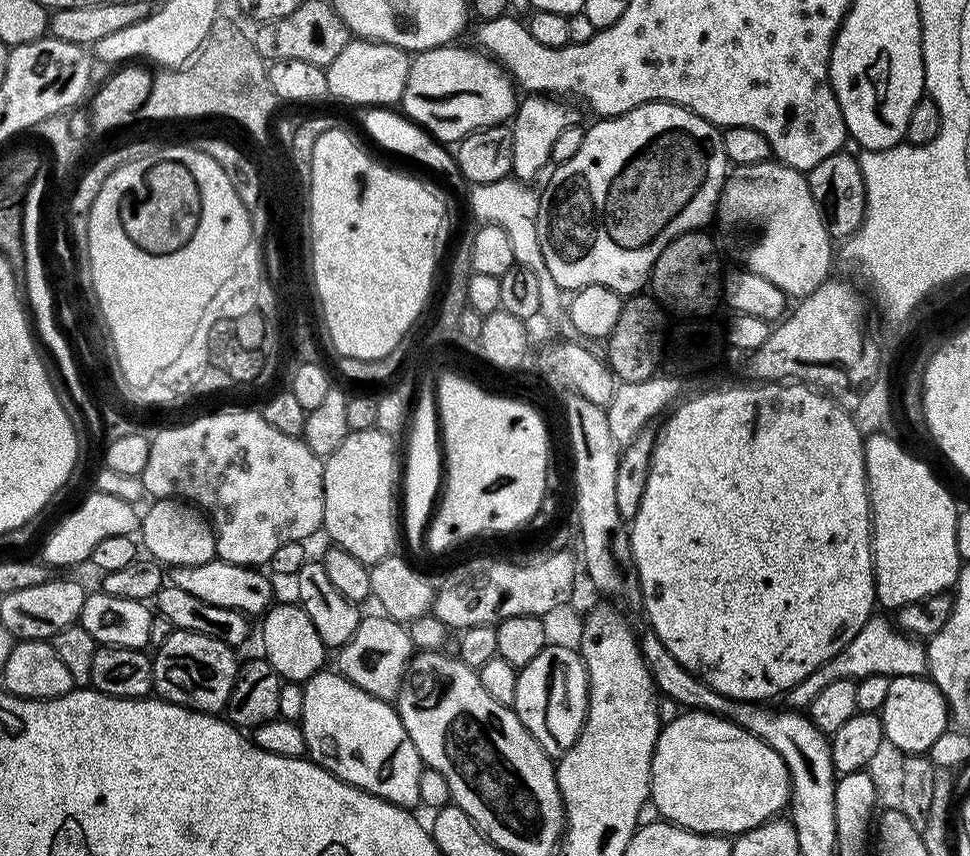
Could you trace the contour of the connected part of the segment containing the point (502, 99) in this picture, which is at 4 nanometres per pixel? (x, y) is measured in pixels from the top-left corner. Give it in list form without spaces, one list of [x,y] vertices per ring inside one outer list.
[[[456,47],[415,53],[408,65],[402,101],[403,115],[445,146],[455,145],[472,132],[507,125],[518,103],[518,89],[506,69],[487,54]]]

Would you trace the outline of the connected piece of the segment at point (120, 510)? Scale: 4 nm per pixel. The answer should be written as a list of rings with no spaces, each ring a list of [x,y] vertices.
[[[95,490],[90,494],[49,534],[44,540],[43,563],[56,568],[72,568],[75,564],[91,561],[94,546],[106,538],[132,536],[141,527],[142,516],[136,504],[126,502],[122,498],[114,498],[114,494],[102,494]]]

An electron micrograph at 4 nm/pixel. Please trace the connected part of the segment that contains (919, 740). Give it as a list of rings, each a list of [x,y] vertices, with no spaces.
[[[924,676],[891,677],[886,702],[880,707],[878,715],[884,727],[885,741],[893,744],[900,754],[931,753],[934,742],[938,742],[938,738],[942,738],[942,734],[950,728],[946,698],[942,690]]]

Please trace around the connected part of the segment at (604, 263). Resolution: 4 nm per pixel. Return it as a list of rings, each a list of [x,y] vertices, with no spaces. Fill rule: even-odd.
[[[659,102],[654,104],[643,104],[642,106],[638,106],[634,110],[630,110],[621,116],[600,118],[595,122],[597,124],[594,125],[592,129],[589,127],[587,131],[585,131],[584,137],[582,138],[582,146],[578,146],[578,154],[574,154],[574,158],[570,158],[570,162],[555,165],[555,167],[551,169],[551,172],[553,172],[552,177],[550,177],[548,180],[548,185],[546,185],[545,188],[542,188],[542,191],[539,193],[541,205],[538,208],[538,239],[541,243],[541,252],[545,258],[546,268],[549,270],[551,277],[554,278],[554,282],[556,282],[563,290],[567,290],[569,293],[573,293],[577,292],[579,288],[585,288],[586,286],[593,284],[594,286],[606,286],[610,290],[614,290],[616,293],[618,293],[621,298],[627,298],[637,295],[637,293],[643,289],[640,287],[642,287],[643,284],[647,285],[649,283],[652,271],[658,262],[658,258],[662,254],[662,250],[666,250],[666,246],[670,246],[670,242],[674,242],[682,234],[686,234],[687,232],[695,232],[697,230],[703,229],[705,227],[704,223],[706,223],[707,220],[711,218],[711,216],[713,219],[713,217],[717,215],[718,205],[720,203],[720,191],[724,189],[724,181],[728,179],[730,165],[728,159],[726,158],[726,154],[724,153],[724,147],[722,146],[721,129],[717,128],[715,124],[706,122],[698,114],[694,114],[690,110],[686,110],[677,104],[662,104]]]

